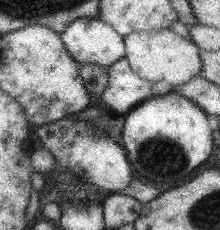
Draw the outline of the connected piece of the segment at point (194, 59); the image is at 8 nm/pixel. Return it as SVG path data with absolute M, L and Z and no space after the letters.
M171 29L156 32L135 32L124 38L131 69L144 80L158 83L166 81L172 87L188 83L192 77L200 74L203 68L202 51L191 40L177 35Z

